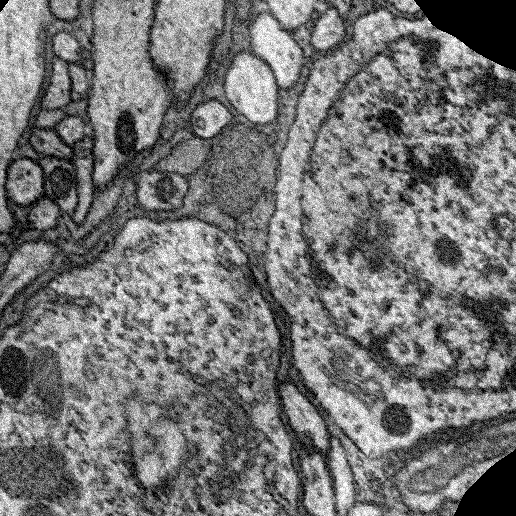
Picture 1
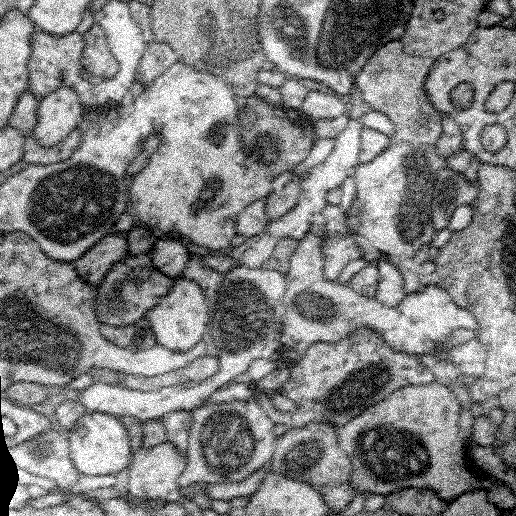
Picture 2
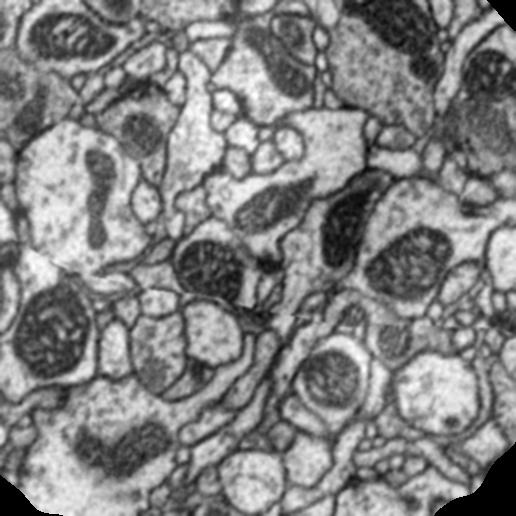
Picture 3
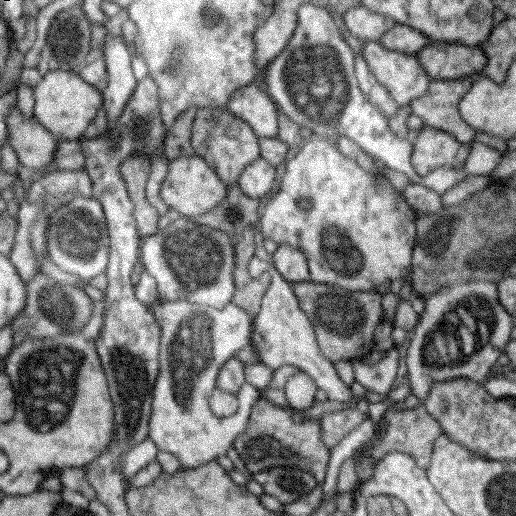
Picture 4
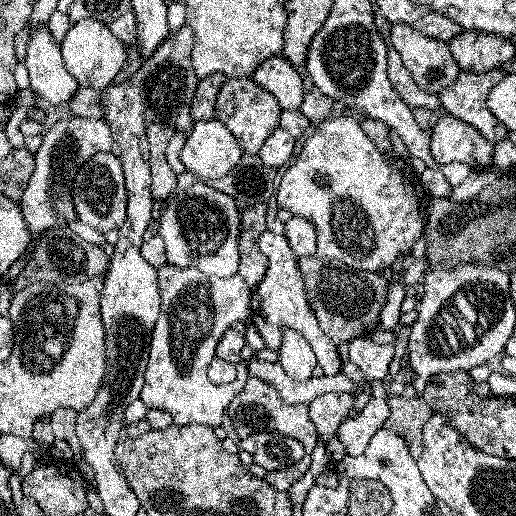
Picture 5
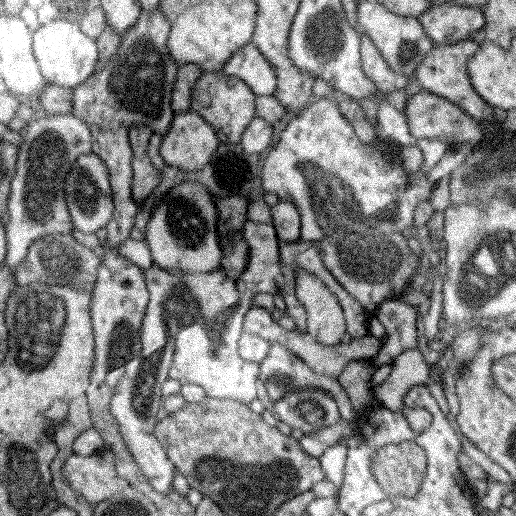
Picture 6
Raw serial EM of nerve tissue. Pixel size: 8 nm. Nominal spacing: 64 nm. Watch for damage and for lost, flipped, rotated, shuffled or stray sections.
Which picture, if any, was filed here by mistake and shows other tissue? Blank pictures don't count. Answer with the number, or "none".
1

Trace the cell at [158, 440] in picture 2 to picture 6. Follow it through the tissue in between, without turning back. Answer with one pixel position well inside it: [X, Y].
[56, 100]

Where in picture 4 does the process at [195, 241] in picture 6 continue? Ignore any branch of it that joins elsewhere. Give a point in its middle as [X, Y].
[194, 263]

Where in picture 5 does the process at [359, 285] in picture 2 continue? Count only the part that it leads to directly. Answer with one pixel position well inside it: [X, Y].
[229, 348]

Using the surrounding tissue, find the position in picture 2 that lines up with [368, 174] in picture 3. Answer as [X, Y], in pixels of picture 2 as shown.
[425, 364]

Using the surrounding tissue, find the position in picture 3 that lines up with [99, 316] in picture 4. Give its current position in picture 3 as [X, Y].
[327, 288]

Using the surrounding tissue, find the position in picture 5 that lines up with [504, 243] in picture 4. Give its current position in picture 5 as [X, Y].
[515, 240]

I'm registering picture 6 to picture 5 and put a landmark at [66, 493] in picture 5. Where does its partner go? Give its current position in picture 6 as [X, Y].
[105, 473]

